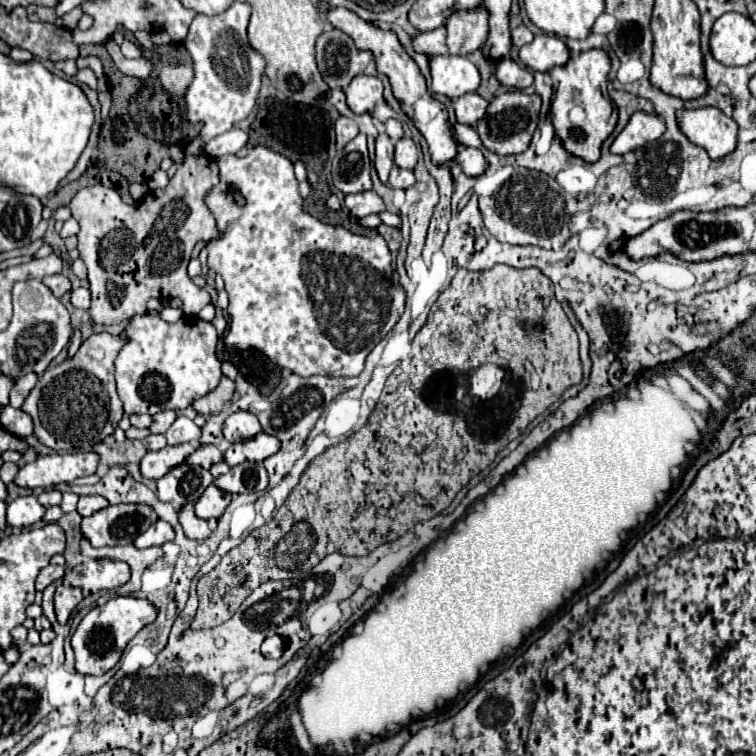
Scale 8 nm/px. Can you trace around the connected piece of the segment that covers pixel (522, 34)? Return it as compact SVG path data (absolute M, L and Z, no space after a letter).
M524 24L512 30L512 44L518 46L518 48L524 46L524 44L528 44L528 42L532 42L532 38L534 38L534 34Z

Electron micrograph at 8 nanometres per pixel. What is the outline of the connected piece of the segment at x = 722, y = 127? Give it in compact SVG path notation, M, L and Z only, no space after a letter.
M704 106L694 110L678 110L676 120L682 134L686 134L692 144L704 148L714 160L736 148L738 126L720 108Z

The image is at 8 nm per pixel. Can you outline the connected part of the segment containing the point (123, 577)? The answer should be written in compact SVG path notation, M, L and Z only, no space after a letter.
M86 558L72 568L72 586L82 588L84 594L112 590L130 580L130 568L124 562L98 562Z

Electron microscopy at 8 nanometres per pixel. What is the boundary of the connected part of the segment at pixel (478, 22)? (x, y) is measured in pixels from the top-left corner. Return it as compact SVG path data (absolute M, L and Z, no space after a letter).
M480 4L476 10L454 12L448 22L448 48L450 54L468 54L478 50L488 36L488 10Z

